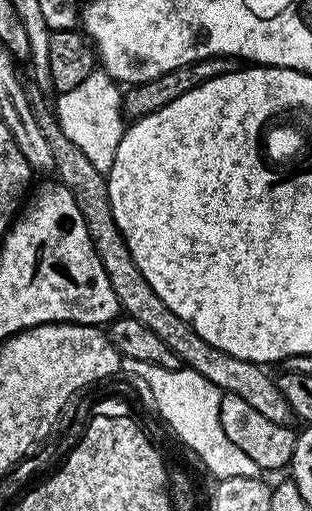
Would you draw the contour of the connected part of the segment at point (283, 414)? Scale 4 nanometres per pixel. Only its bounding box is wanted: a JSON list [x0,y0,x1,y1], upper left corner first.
[32,104,294,426]

